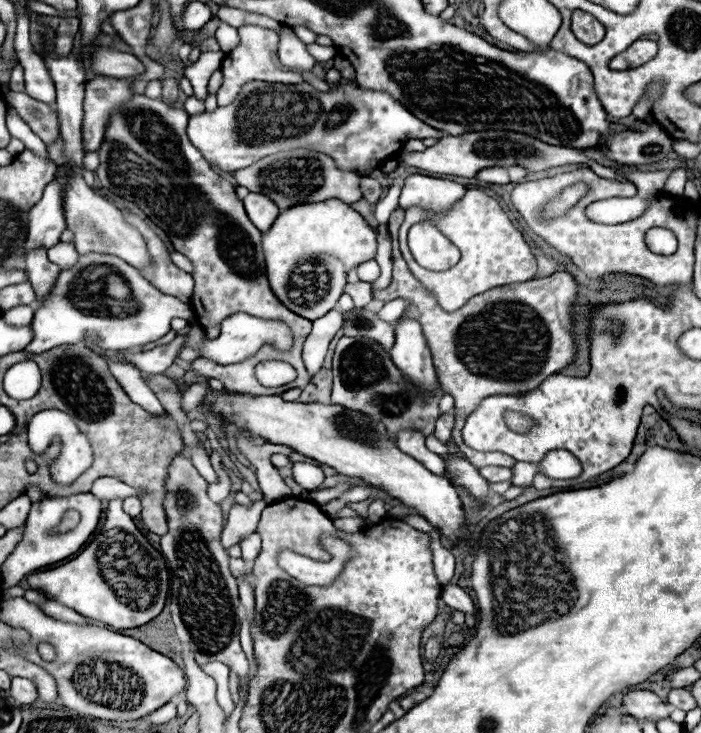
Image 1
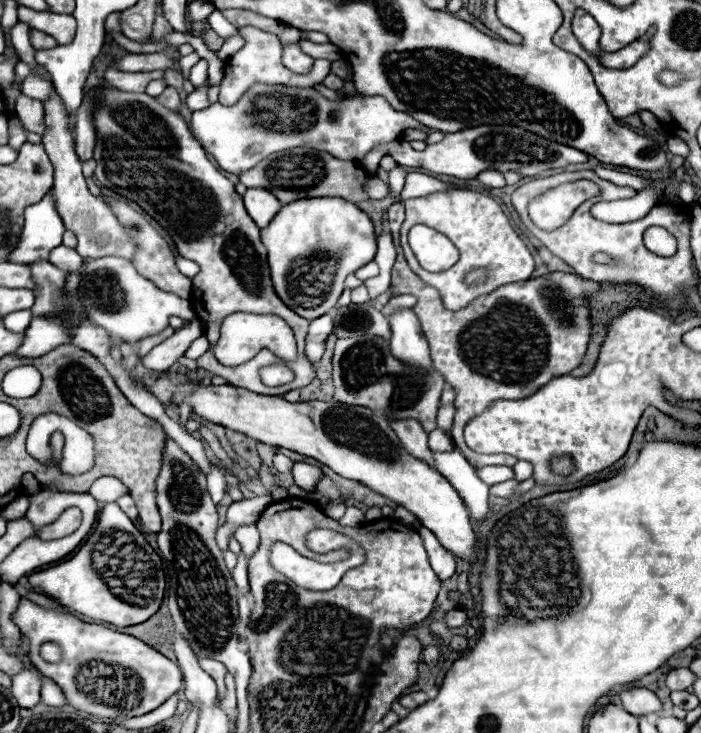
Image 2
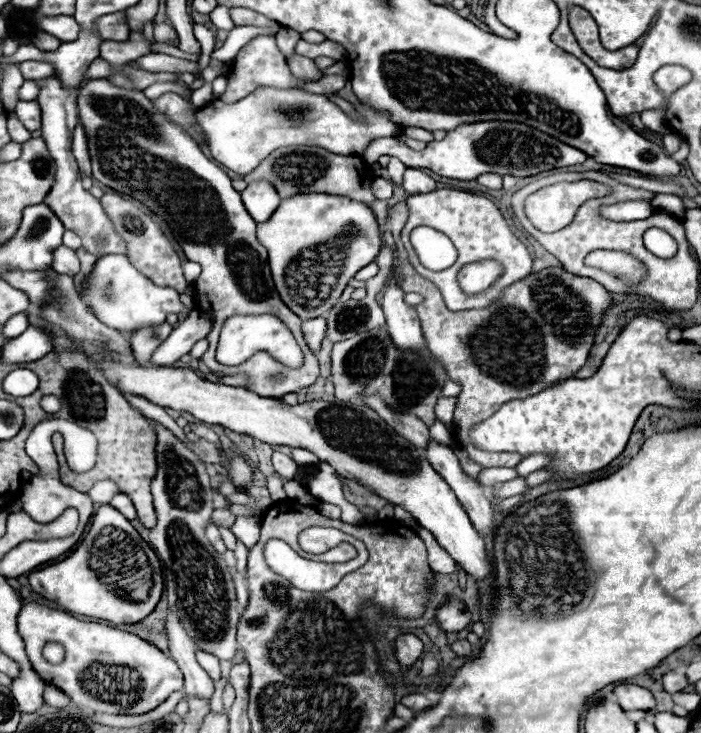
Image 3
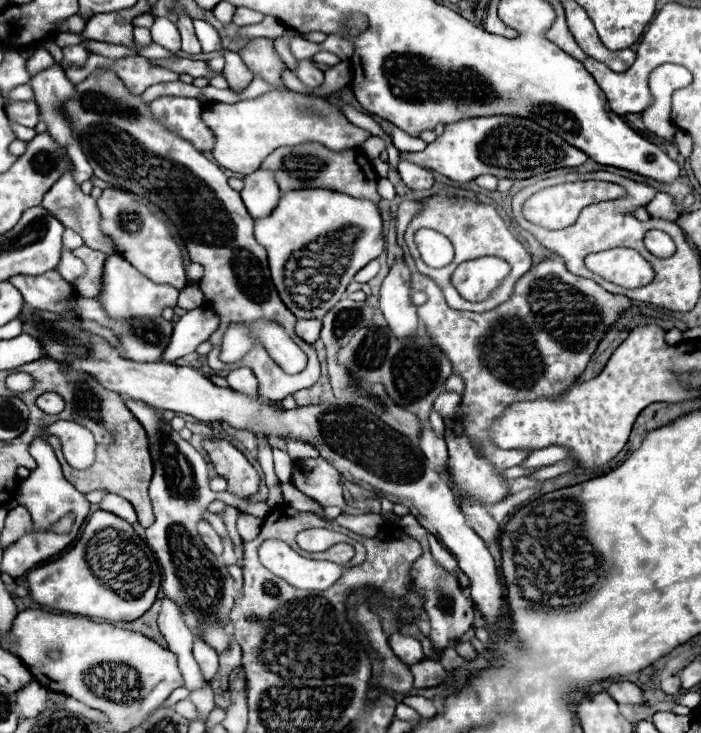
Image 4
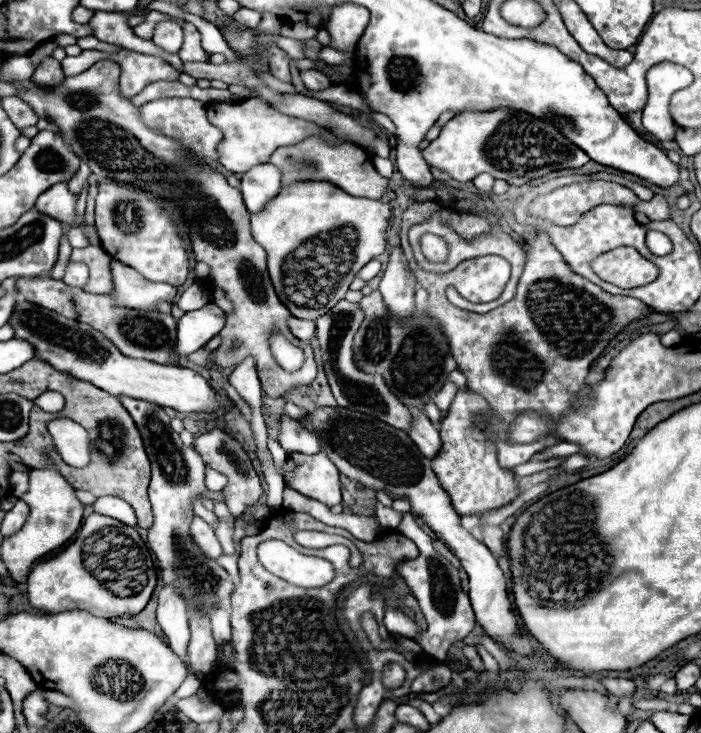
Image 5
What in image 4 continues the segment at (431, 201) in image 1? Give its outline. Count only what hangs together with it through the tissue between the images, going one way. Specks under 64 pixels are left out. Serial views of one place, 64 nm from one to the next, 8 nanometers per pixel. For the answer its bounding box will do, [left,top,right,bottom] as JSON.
[400,160,434,190]

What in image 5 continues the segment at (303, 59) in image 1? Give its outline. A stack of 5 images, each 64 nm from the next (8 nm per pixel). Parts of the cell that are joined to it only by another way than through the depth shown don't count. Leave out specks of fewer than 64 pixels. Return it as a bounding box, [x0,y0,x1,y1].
[300,70,330,90]

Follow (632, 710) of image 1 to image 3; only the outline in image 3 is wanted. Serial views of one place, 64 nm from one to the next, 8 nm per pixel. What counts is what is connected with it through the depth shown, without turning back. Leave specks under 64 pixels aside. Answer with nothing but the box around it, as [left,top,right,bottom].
[614,684,656,710]

